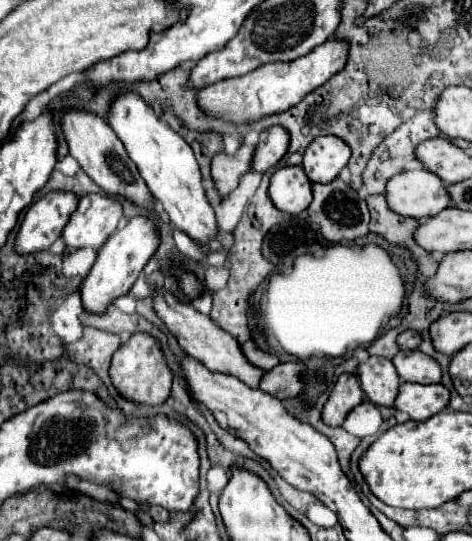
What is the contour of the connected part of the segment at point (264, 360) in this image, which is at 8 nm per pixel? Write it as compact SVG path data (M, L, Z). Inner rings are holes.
M245 341L243 345L241 345L241 351L243 351L243 355L247 357L247 361L253 365L253 367L259 367L259 369L273 369L275 367L275 363L279 363L279 359L277 359L277 355L271 355L271 353L265 353L265 351L261 351L253 341Z

